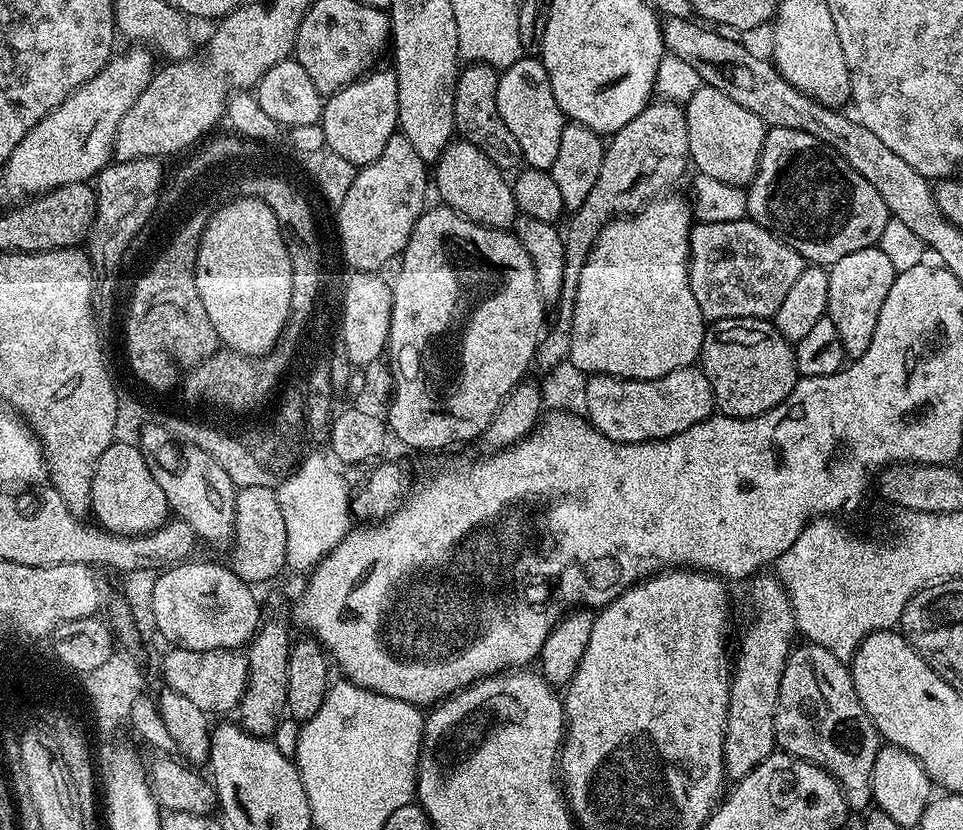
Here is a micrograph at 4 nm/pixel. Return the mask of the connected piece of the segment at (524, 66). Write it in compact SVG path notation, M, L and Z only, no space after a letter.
M521 58L509 68L500 72L500 81L496 91L498 114L514 139L518 142L521 161L529 168L543 172L551 170L554 158L558 158L558 145L562 139L562 130L566 123L564 111L554 102L554 90L550 90L550 78L544 64L538 58Z

